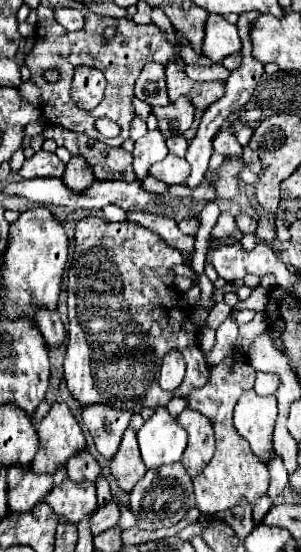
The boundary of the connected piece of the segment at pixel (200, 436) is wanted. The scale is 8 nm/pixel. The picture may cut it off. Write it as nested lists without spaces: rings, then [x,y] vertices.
[[[184,409],[178,415],[178,423],[188,431],[188,447],[184,451],[182,463],[188,475],[194,477],[214,455],[214,447],[216,447],[214,425],[210,423],[210,419],[204,419],[200,411],[190,411],[190,409]]]

